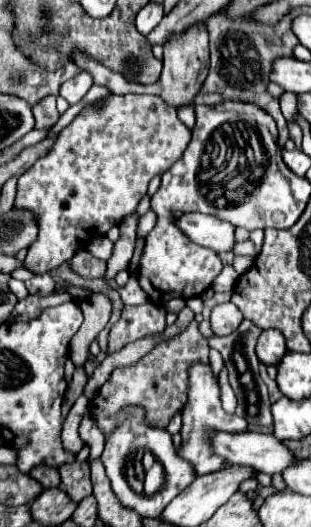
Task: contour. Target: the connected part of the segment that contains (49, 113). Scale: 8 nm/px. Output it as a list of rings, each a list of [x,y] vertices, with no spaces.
[[[45,97],[41,99],[35,107],[33,107],[33,115],[35,115],[35,129],[49,129],[57,123],[59,119],[59,111],[55,109],[55,97]]]

